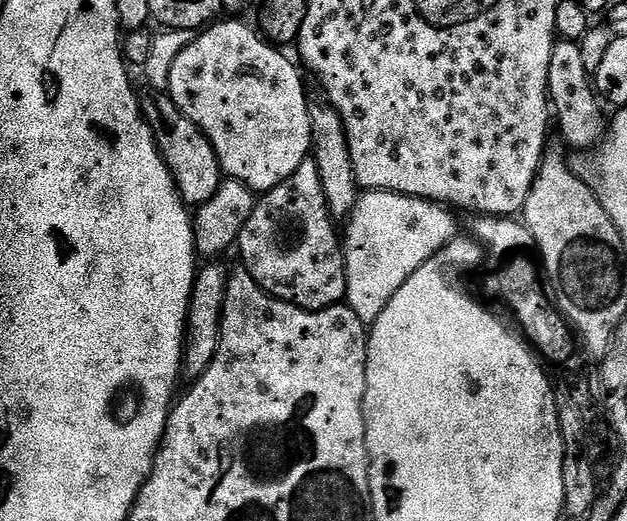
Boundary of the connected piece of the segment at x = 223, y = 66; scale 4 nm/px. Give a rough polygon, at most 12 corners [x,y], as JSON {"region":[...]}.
{"region":[[238,18],[168,95],[255,194],[311,155],[299,65]]}

